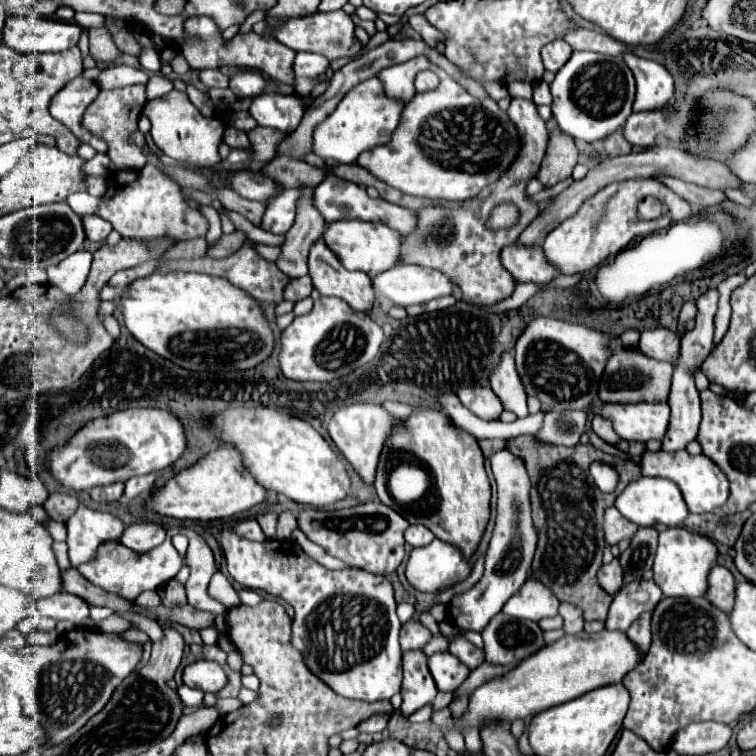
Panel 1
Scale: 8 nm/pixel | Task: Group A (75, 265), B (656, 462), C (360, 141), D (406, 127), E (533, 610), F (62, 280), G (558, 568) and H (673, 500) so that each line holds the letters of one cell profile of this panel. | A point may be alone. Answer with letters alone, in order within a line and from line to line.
A F
B
C
D
E
G
H

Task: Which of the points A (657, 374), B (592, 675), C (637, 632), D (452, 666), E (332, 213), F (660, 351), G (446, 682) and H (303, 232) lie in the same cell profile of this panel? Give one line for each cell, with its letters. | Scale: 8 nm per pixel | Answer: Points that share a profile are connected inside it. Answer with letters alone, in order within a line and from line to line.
A
B
C
D G
E
F
H

